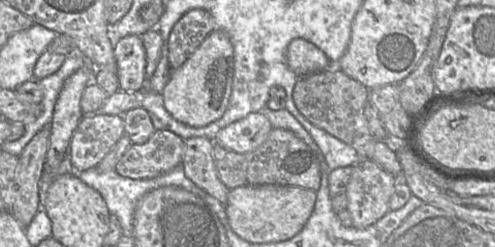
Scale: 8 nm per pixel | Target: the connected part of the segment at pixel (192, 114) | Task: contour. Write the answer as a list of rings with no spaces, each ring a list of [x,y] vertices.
[[[215,28],[196,51],[177,69],[173,70],[163,92],[164,107],[177,121],[191,126],[204,127],[224,114],[232,91],[234,50],[228,34]]]

